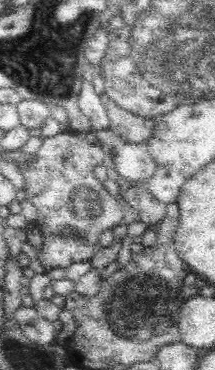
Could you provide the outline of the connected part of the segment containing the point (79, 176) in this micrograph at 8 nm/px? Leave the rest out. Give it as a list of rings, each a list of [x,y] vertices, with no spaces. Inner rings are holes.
[[[70,131],[43,138],[37,153],[39,153],[37,162],[29,170],[21,170],[21,172],[25,171],[23,177],[29,189],[26,199],[31,200],[37,209],[37,220],[33,222],[36,223],[43,238],[41,249],[37,252],[38,261],[45,272],[61,270],[77,262],[90,262],[96,252],[102,248],[98,240],[100,234],[107,229],[117,228],[125,218],[123,202],[111,196],[105,189],[103,181],[95,175],[96,166],[102,165],[105,160],[105,147],[90,132]],[[63,157],[67,157],[69,162],[62,162]]]

